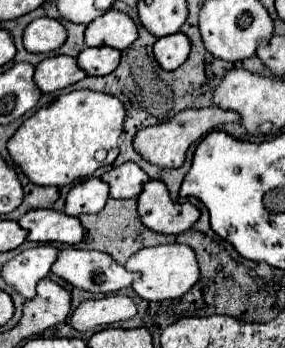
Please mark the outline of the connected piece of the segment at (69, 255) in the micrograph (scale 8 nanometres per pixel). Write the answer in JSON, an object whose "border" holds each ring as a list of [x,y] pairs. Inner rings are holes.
{"border":[[[77,249],[61,251],[51,271],[71,285],[91,293],[113,293],[131,287],[131,283],[141,277],[141,273],[129,273],[107,253]]]}

